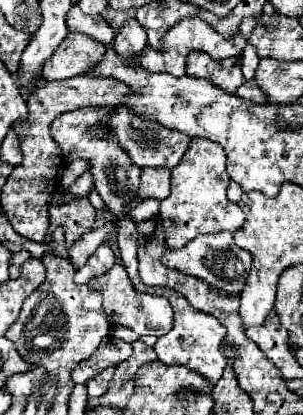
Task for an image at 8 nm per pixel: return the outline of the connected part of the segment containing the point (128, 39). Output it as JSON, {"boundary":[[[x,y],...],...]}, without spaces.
{"boundary":[[[129,19],[119,29],[119,33],[113,41],[113,49],[117,49],[117,53],[121,53],[121,57],[133,57],[133,55],[141,53],[145,43],[147,43],[145,29],[137,23],[137,19]]]}

